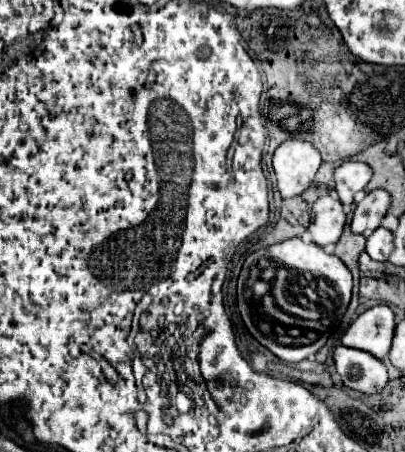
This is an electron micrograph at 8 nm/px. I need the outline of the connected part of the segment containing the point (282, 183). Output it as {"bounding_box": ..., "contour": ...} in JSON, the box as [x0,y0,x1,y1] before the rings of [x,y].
{"bounding_box":[272,139,322,199],"contour":[[[300,139],[284,141],[272,157],[276,187],[282,199],[302,195],[316,177],[322,159],[314,145]]]}

